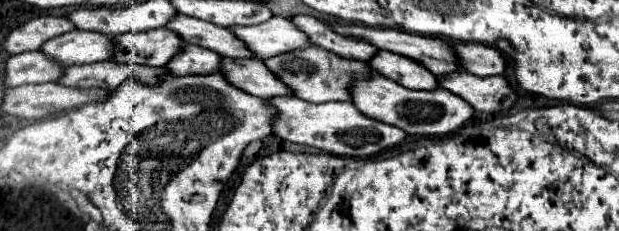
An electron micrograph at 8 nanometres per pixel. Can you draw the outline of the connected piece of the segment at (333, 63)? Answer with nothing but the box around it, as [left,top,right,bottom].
[265,46,373,104]

